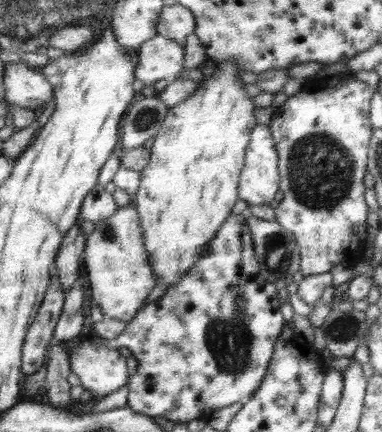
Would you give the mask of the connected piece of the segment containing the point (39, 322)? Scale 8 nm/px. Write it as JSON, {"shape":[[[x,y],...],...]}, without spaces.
{"shape":[[[54,276],[35,321],[31,323],[23,345],[23,372],[26,377],[44,367],[44,353],[54,340],[53,333],[65,302],[60,280]]]}

